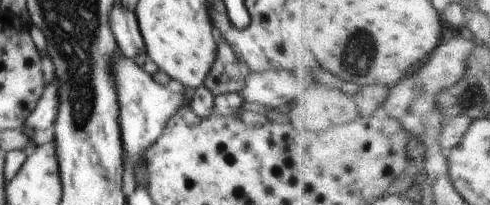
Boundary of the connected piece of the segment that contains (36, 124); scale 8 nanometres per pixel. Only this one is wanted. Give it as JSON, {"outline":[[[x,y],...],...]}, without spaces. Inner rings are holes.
{"outline":[[[52,82],[46,84],[36,108],[26,119],[26,130],[40,130],[42,132],[42,130],[52,128],[54,122],[56,122],[58,106],[60,106],[60,100],[58,100],[58,82],[56,84]]]}

